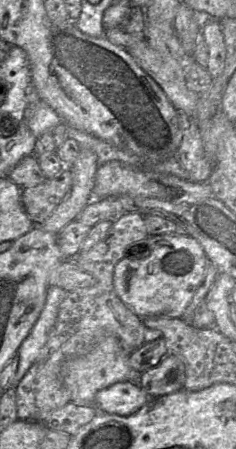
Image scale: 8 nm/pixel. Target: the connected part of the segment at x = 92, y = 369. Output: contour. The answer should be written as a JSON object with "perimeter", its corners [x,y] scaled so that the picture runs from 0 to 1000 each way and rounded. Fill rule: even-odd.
{"perimeter":[[[466,746],[436,751],[373,786],[280,804],[263,815],[263,844],[301,878],[301,895],[343,902],[394,902],[415,871],[517,849],[585,851],[593,835],[551,817],[547,797],[551,788],[517,775],[500,753]]]}

